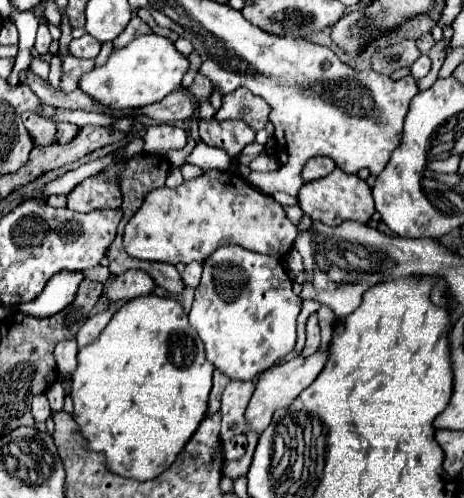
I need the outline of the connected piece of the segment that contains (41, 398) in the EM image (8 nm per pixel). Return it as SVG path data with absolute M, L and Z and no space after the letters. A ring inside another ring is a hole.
M43 392L43 394L37 394L37 396L33 396L31 412L33 412L33 418L35 418L35 422L45 422L45 420L51 416L51 408L49 408L49 402L47 402L47 396L45 396L45 392Z

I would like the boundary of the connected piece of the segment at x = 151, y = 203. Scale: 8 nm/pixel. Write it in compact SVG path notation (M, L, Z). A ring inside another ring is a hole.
M207 170L179 188L155 188L143 206L127 222L123 248L139 260L167 264L203 262L225 244L239 244L251 252L283 258L297 238L297 226L289 222L285 210L271 196L249 186L237 172Z

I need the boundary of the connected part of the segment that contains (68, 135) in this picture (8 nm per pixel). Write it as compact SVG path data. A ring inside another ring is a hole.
M57 124L57 136L59 136L59 140L61 140L63 144L71 142L77 132L79 132L79 128L77 128L75 124Z

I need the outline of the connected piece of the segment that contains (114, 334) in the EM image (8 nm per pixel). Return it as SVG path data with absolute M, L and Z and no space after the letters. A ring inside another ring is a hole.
M143 296L143 298L133 298L127 304L123 304L115 316L111 318L111 322L107 324L107 328L99 334L99 338L89 344L83 346L77 352L77 368L71 374L71 398L73 398L73 414L75 414L75 422L79 426L79 432L83 436L83 440L87 442L87 450L91 452L101 452L105 454L105 464L111 472L123 476L123 478L131 478L131 480L139 480L139 482L147 482L147 480L155 480L163 470L167 470L175 458L179 456L179 452L185 448L187 440L193 436L193 432L197 430L197 426L201 424L201 420L205 418L207 412L207 398L209 398L209 390L211 390L211 376L213 376L213 366L207 362L205 358L205 350L203 350L203 342L199 340L199 336L185 336L187 332L187 320L183 320L185 316L183 308L179 302L171 300L171 298L161 298L161 296Z

